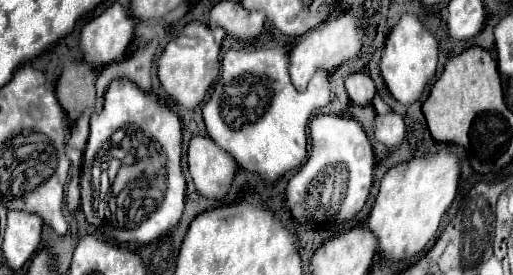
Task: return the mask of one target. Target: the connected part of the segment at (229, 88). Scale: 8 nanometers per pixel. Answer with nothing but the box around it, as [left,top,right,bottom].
[203,43,331,183]

